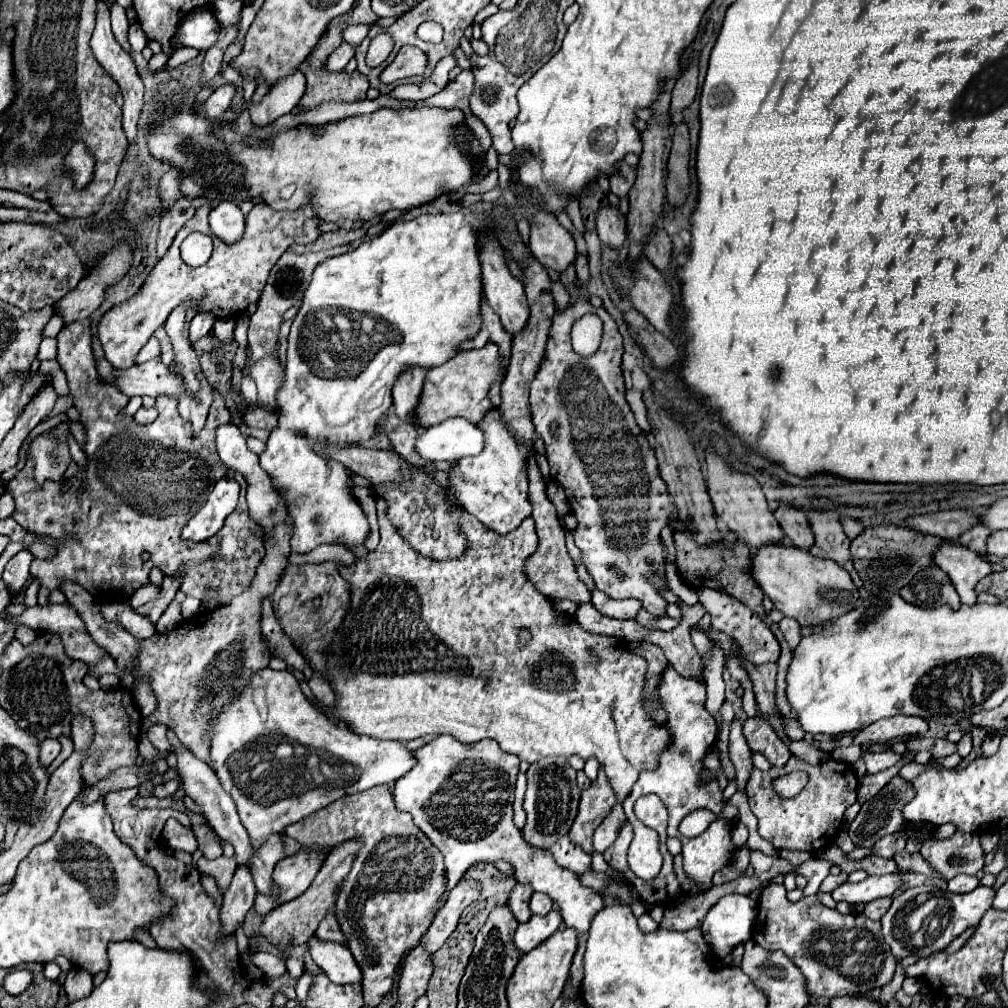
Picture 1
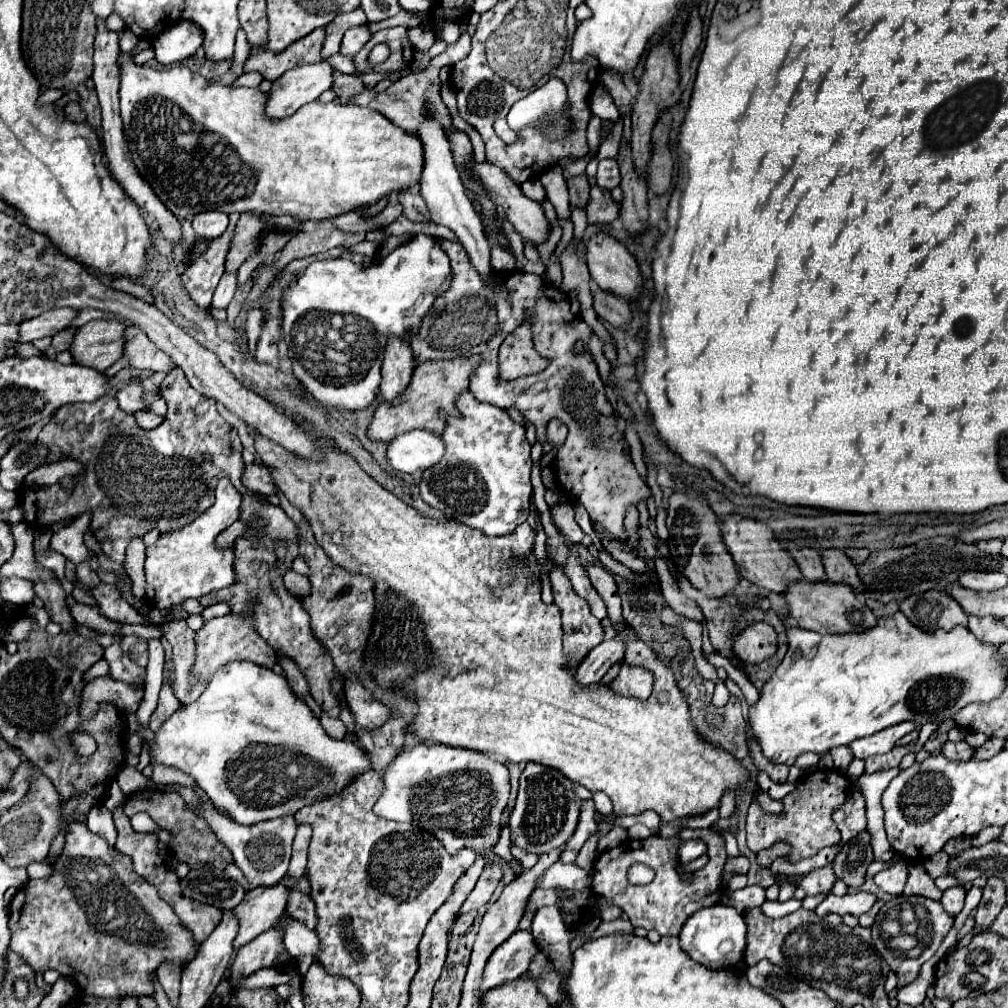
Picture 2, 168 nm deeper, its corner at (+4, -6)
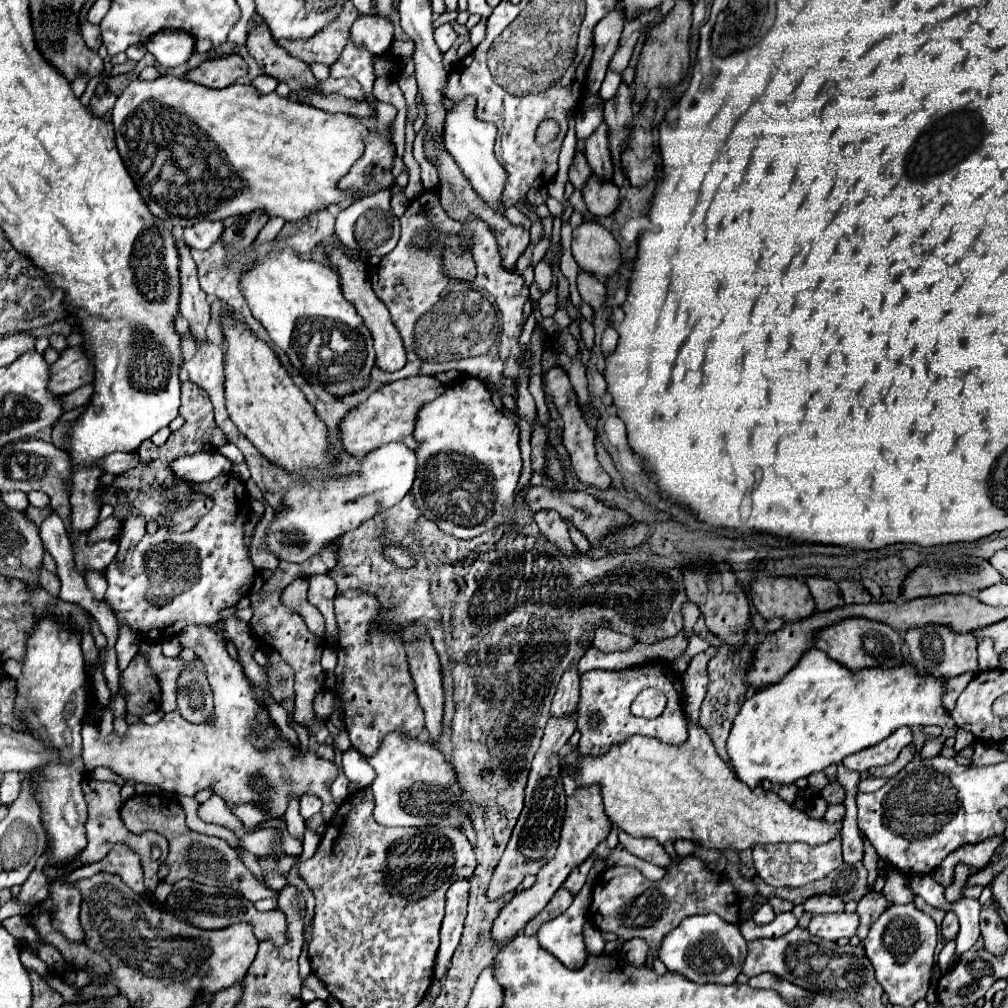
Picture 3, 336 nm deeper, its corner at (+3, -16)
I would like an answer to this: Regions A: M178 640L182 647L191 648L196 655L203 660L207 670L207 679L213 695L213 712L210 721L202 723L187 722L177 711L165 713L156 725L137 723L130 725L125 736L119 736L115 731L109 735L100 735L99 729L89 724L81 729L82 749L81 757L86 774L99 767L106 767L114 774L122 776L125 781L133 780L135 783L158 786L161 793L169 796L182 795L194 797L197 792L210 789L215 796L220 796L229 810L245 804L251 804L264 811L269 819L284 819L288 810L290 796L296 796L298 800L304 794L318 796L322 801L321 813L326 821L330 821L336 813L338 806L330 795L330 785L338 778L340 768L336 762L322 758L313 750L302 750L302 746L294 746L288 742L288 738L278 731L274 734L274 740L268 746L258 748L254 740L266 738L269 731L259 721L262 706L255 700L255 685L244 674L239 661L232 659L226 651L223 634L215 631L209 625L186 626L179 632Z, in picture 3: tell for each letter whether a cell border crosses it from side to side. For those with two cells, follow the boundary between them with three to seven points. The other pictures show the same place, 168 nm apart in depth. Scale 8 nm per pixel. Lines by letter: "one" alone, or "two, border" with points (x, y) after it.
A: one

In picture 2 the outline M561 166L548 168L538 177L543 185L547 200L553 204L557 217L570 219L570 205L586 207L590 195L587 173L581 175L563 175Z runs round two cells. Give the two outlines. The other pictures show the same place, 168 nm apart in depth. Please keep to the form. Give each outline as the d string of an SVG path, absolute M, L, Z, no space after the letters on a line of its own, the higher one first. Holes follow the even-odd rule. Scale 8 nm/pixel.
M553 166L548 168L538 177L543 185L547 200L553 204L557 217L570 219L570 196L567 187L567 176L563 175L561 166Z
M587 173L567 176L567 187L570 196L570 205L586 207L590 195L590 185Z

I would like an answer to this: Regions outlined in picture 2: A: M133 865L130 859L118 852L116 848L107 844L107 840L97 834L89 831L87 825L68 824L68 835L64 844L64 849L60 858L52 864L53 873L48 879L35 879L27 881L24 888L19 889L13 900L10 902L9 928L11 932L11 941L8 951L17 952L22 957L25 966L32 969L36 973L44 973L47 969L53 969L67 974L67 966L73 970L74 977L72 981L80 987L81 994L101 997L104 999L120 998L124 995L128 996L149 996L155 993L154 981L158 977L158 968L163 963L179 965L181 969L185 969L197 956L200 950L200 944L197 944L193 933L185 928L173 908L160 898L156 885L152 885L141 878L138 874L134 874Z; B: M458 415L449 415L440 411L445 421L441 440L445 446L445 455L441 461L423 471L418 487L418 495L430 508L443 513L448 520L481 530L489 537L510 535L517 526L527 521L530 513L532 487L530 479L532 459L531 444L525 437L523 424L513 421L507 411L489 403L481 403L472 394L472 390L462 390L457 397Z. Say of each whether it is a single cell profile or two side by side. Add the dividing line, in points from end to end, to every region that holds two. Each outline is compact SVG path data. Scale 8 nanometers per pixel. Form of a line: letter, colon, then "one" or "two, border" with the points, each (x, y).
A: one
B: one

